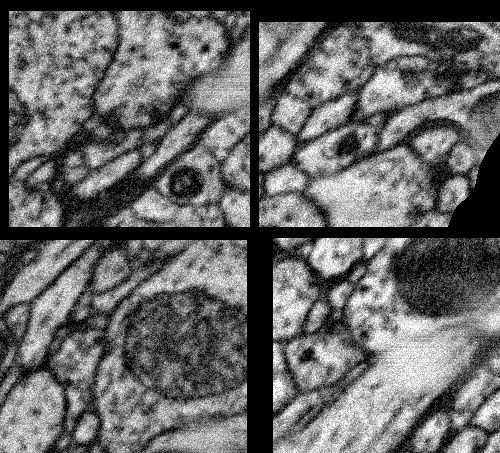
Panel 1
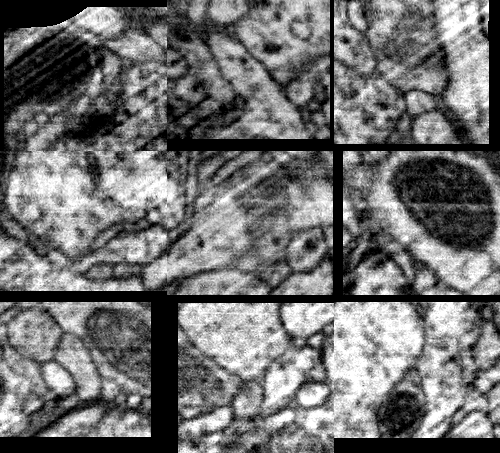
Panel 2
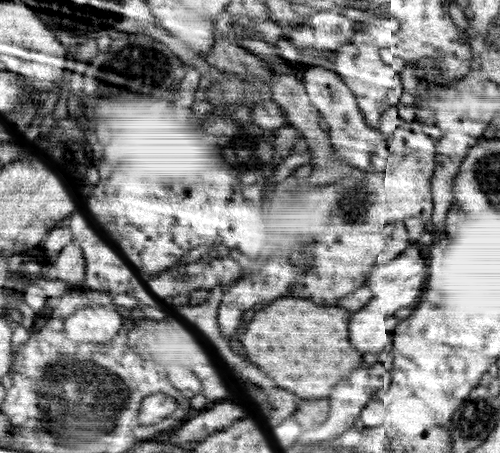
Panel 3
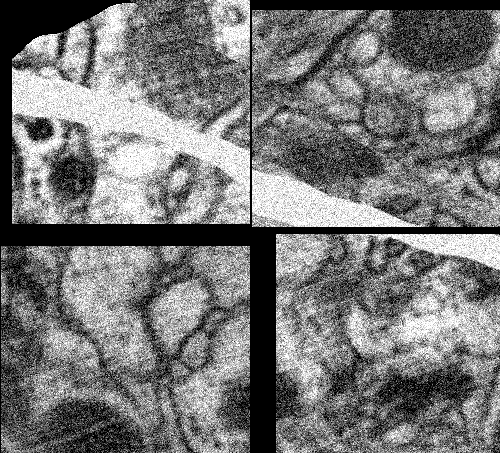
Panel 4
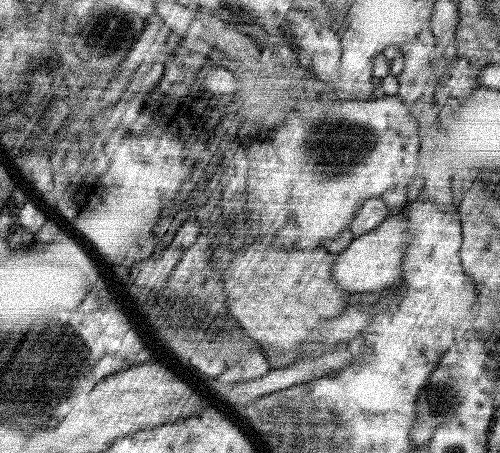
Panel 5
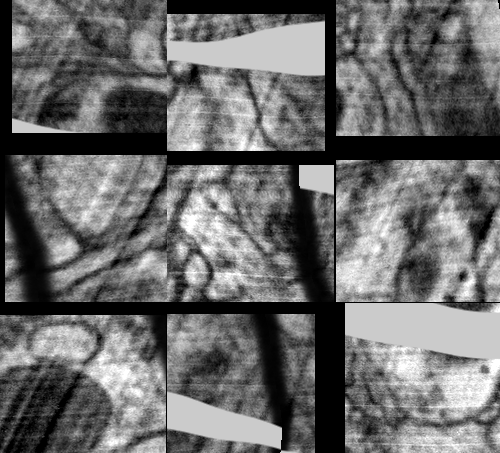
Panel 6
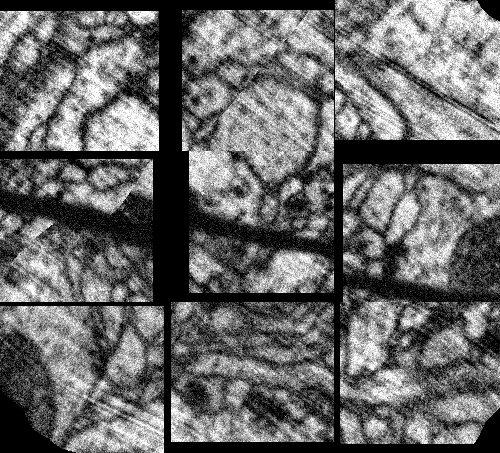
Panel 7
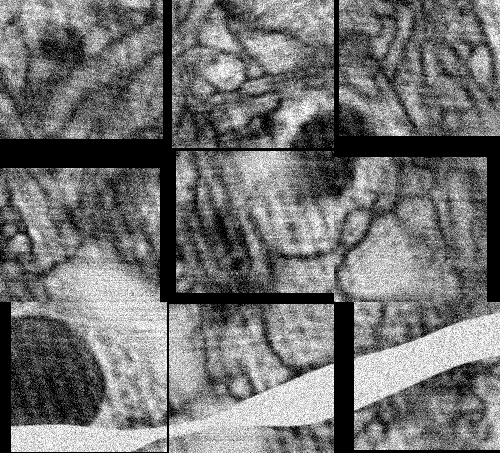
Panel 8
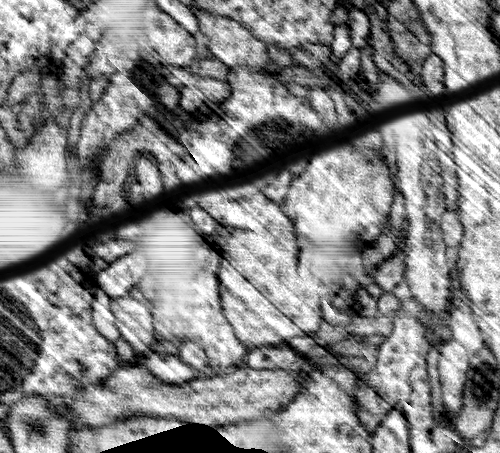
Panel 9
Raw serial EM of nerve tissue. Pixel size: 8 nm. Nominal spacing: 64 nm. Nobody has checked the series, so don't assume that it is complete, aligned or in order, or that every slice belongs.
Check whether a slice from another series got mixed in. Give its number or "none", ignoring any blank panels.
1

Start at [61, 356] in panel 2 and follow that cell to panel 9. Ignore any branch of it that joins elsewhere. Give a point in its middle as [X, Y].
[134, 316]

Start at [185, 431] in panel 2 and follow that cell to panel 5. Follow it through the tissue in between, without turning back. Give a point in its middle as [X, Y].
[252, 365]

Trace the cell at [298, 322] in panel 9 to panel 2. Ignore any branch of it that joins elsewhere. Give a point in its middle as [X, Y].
[237, 320]

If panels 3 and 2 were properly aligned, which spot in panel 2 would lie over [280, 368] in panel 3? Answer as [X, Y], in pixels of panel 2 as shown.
[218, 348]

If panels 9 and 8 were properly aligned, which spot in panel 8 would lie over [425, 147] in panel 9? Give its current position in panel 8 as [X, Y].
[477, 207]

